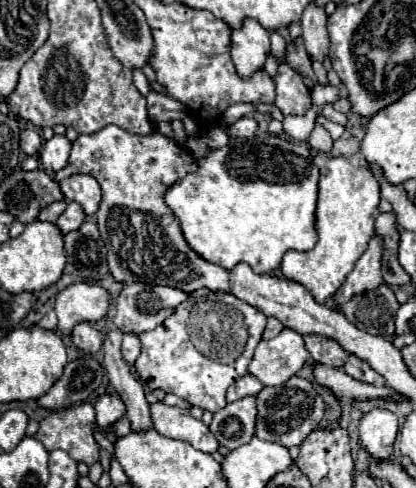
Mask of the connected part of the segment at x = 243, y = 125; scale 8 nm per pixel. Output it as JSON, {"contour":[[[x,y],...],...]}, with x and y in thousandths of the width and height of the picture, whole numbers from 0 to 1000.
{"contour":[[[577,242],[572,250],[563,250],[558,258],[548,258],[548,275],[558,283],[606,283],[615,275],[615,246],[606,242]]]}

